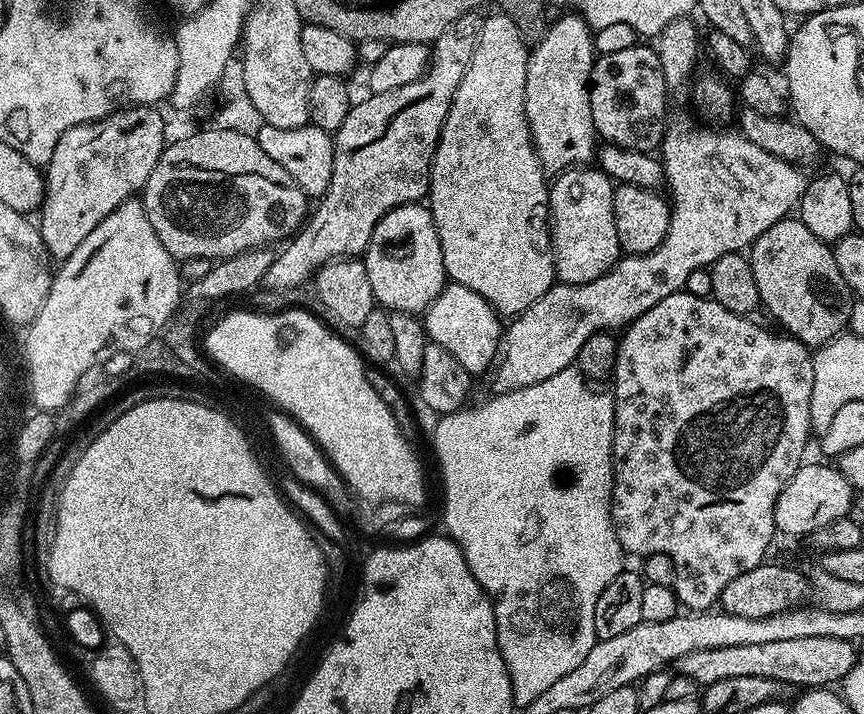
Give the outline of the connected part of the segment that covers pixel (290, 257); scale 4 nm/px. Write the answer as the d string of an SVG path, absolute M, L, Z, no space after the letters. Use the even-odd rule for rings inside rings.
M479 11L462 14L462 18L451 24L431 45L430 63L424 75L406 86L398 86L398 90L373 92L365 95L365 100L357 99L353 103L346 114L346 122L342 122L334 134L334 174L330 178L330 186L326 194L319 197L317 204L320 205L311 209L299 231L283 245L285 248L281 252L275 253L270 270L266 270L264 275L263 287L296 288L307 280L309 283L323 264L340 257L363 257L368 249L370 234L374 234L374 226L382 222L387 212L427 197L428 175L448 106L460 84L464 68L470 66L470 58L474 58L474 46L478 46L478 34L482 34L483 25L484 16Z

